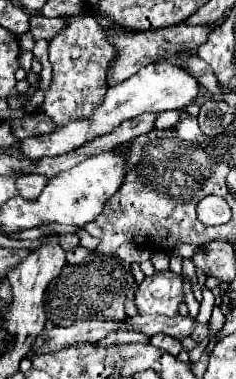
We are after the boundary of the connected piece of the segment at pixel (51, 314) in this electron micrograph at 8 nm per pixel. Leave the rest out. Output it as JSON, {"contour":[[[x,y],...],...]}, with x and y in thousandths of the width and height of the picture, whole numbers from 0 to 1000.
{"contour":[[[381,670],[347,702],[339,697],[271,697],[263,718],[203,749],[186,807],[195,834],[237,860],[297,860],[322,844],[525,844],[525,792],[534,770],[568,760],[568,728],[551,718],[551,697],[508,686],[500,675]]]}

